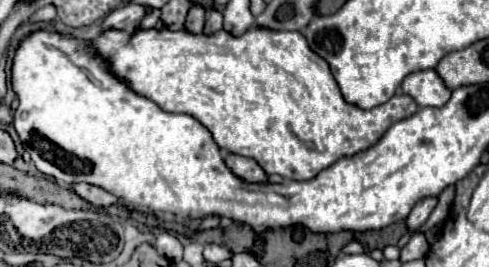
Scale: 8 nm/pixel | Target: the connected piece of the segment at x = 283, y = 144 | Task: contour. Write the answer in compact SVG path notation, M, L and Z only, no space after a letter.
M252 25L244 35L234 37L220 29L212 35L194 35L186 27L170 31L160 29L104 29L90 41L94 55L108 63L110 73L128 83L130 89L150 101L162 111L186 113L198 119L214 137L220 149L254 159L268 175L282 175L288 181L308 181L320 171L334 165L340 157L360 153L374 145L382 133L400 119L418 111L410 95L398 93L386 105L370 111L348 105L328 69L328 63L318 57L298 31L274 31L262 25Z

